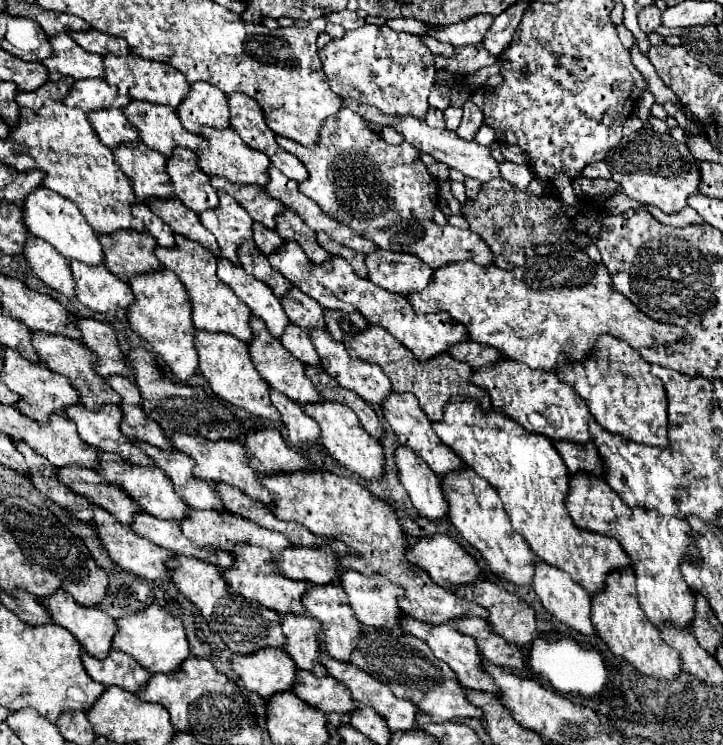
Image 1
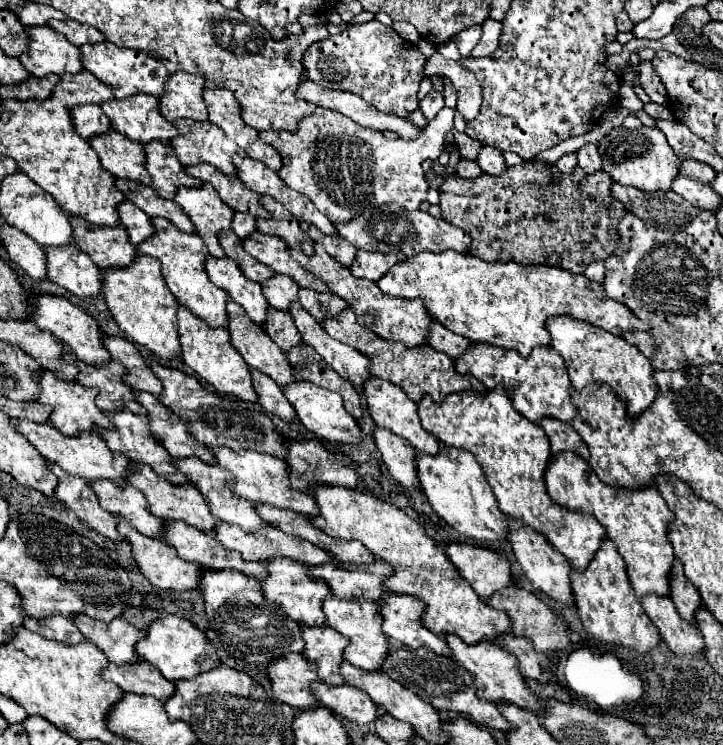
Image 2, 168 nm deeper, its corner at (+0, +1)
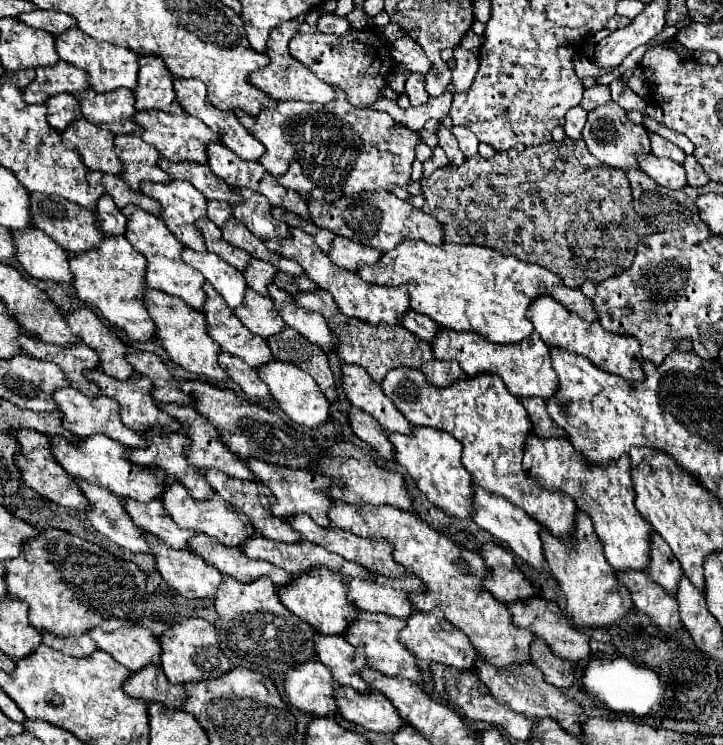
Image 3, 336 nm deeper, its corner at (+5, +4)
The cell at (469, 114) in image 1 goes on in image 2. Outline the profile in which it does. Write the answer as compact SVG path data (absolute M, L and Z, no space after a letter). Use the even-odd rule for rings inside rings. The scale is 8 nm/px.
M438 51L432 57L434 57L432 73L448 75L457 91L456 109L462 113L466 121L474 121L480 115L480 103L482 103L482 91L476 77L470 71L464 71L456 61L444 59Z

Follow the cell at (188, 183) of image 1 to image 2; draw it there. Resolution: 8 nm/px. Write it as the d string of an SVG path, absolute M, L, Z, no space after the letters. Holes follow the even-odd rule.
M146 143L148 153L148 173L152 175L152 187L164 195L164 199L174 199L180 187L200 187L200 179L190 177L184 165L178 161L176 151L164 143Z

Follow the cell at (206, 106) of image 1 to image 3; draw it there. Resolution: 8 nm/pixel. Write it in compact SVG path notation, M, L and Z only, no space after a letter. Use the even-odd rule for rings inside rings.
M139 56L137 88L133 90L137 110L163 110L169 114L185 114L171 90L173 76L159 56Z

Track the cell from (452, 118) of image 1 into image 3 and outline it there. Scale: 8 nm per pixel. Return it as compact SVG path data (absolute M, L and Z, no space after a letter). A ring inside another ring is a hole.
M333 86L333 90L337 90L337 98L335 98L331 104L303 104L303 102L279 102L279 104L277 104L277 102L275 102L273 106L263 108L263 110L259 112L259 116L249 116L249 114L245 114L243 110L235 110L237 120L265 146L265 154L259 158L259 162L267 168L267 172L271 172L271 174L275 176L275 180L277 180L281 186L291 188L291 190L299 192L301 196L305 196L305 198L315 198L315 200L329 200L329 202L331 202L331 200L337 200L339 196L349 196L351 192L379 190L379 188L391 190L393 186L407 188L407 184L409 184L409 180L411 180L411 162L415 160L413 148L415 148L417 144L421 144L419 136L417 136L413 130L409 130L409 128L405 128L405 126L399 126L387 112L375 112L375 110L367 110L367 108L357 108L357 106L349 104L349 100L347 100L347 96L345 96L345 92L343 92L341 88Z

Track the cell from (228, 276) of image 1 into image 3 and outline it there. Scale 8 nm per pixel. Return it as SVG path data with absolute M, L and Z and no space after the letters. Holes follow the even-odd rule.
M189 248L181 252L181 258L185 264L197 268L205 276L205 280L223 296L229 308L237 308L243 302L247 284L237 268L231 268L225 260L211 252L195 252Z

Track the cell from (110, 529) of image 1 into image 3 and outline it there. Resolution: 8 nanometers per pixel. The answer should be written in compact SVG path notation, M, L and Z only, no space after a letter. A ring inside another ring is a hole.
M155 538L155 560L163 580L185 598L215 600L219 584L225 576L199 554L189 550L175 550Z

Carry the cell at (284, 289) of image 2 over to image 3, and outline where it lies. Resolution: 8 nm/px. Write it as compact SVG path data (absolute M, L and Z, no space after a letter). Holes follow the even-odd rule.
M251 258L251 262L243 270L243 276L245 276L245 282L249 288L255 288L255 292L263 292L263 296L267 296L267 286L273 282L275 272L277 272L277 268L273 264Z

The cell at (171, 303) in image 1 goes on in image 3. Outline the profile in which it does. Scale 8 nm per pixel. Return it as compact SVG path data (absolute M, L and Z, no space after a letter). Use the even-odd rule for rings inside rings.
M105 236L99 248L91 248L71 256L71 276L77 298L93 304L109 324L121 328L131 340L151 340L155 336L155 322L149 318L143 304L145 258L127 242L125 236Z

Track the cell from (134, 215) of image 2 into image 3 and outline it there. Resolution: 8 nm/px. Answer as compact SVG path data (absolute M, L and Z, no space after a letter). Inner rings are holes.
M103 194L99 200L97 200L97 218L101 222L101 230L107 234L107 236L115 236L115 234L123 234L125 232L125 216L121 214L121 210L115 206L115 202Z

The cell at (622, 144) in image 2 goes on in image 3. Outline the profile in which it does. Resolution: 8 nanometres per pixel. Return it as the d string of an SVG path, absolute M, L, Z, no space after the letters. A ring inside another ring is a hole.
M613 100L603 104L603 106L597 106L593 108L589 114L587 114L587 124L583 128L583 140L587 142L587 148L589 152L601 160L603 164L607 166L613 166L613 168L639 168L635 164L635 158L637 154L641 152L651 152L649 148L649 140L647 140L647 132L641 124L633 124L625 110L615 104Z

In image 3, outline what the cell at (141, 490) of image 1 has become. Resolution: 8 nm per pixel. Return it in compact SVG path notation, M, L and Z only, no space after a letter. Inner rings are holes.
M173 484L167 488L167 492L163 494L163 506L167 508L167 512L171 514L171 518L179 524L179 528L191 528L197 532L203 532L211 538L217 538L223 544L231 544L231 546L243 546L249 538L255 536L255 528L251 524L251 520L247 518L247 514L237 512L233 504L225 502L221 496L213 496L211 500L201 500L197 502L189 490L181 484Z

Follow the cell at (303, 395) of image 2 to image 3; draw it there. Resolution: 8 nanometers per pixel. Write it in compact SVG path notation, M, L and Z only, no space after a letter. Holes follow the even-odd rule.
M271 360L263 366L257 368L257 374L261 376L261 380L269 386L269 392L273 396L273 400L279 404L279 408L297 424L307 426L307 428L317 428L321 424L327 422L329 418L329 402L327 398L319 392L315 380L303 372L301 368L293 366L291 362L281 362L281 360Z

